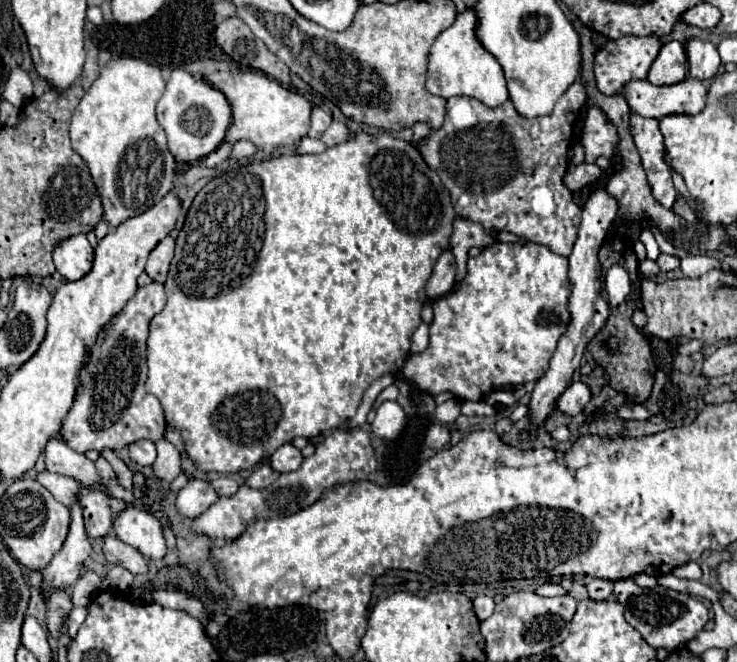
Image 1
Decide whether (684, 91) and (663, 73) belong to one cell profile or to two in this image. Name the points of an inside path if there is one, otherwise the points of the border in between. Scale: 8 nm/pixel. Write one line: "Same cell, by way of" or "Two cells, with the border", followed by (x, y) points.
Two cells, with the border (646, 80), (652, 83), (652, 85), (666, 86), (680, 83), (680, 81), (684, 81), (689, 76)

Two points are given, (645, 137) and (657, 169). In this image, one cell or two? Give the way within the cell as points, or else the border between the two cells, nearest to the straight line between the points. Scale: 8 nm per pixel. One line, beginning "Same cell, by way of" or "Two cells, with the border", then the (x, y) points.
Same cell, by way of (653, 153)

